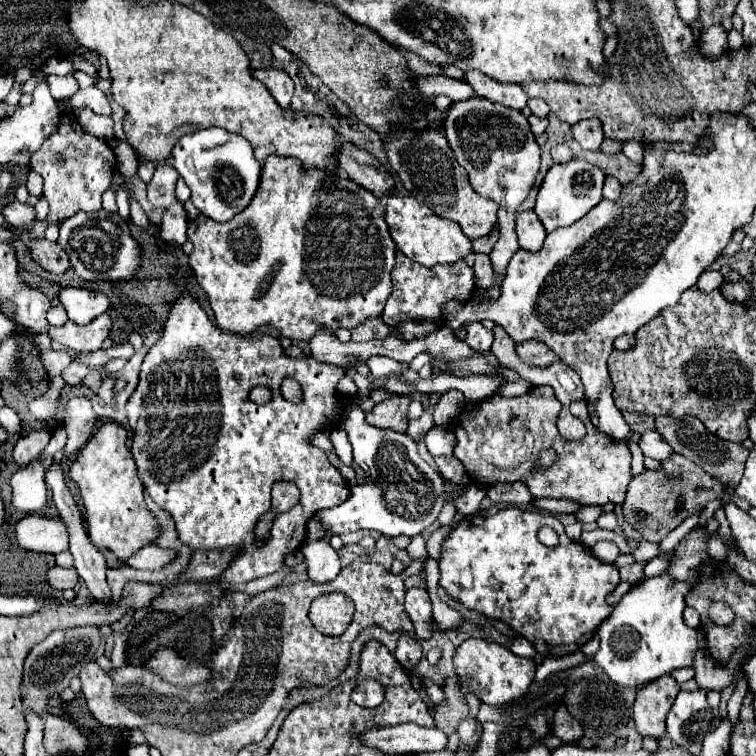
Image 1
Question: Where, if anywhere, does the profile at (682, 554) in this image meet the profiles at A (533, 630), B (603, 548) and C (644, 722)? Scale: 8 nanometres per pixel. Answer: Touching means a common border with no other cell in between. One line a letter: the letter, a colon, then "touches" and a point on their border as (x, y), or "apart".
A: touches (604, 620)
B: apart
C: touches (654, 680)

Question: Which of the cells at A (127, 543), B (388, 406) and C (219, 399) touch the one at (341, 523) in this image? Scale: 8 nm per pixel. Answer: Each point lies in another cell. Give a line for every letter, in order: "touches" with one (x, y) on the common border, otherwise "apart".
A: apart
B: touches (381, 427)
C: touches (336, 504)

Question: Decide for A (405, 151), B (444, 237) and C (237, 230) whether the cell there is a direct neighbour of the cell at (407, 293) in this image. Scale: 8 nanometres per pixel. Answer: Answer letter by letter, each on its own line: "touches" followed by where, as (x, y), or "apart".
A: apart
B: touches (423, 265)
C: touches (391, 282)

